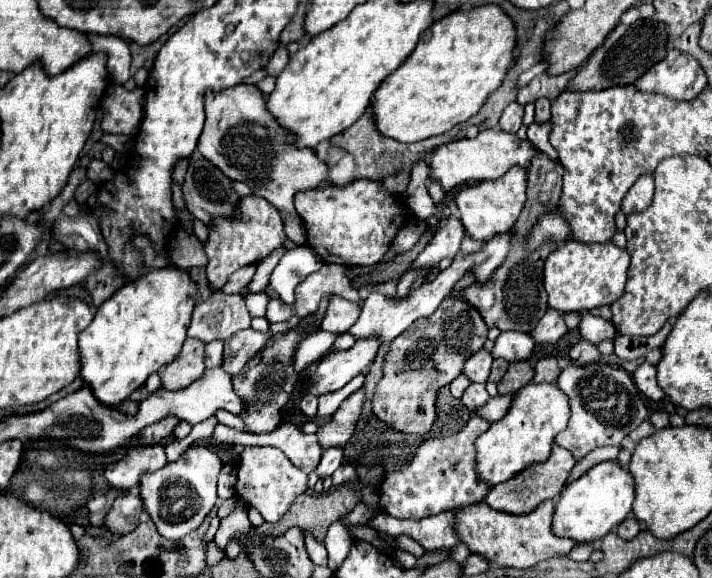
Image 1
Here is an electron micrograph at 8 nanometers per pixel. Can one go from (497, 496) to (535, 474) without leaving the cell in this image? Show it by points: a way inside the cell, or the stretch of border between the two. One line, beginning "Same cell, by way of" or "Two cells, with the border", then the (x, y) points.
Same cell, by way of (518, 484)

